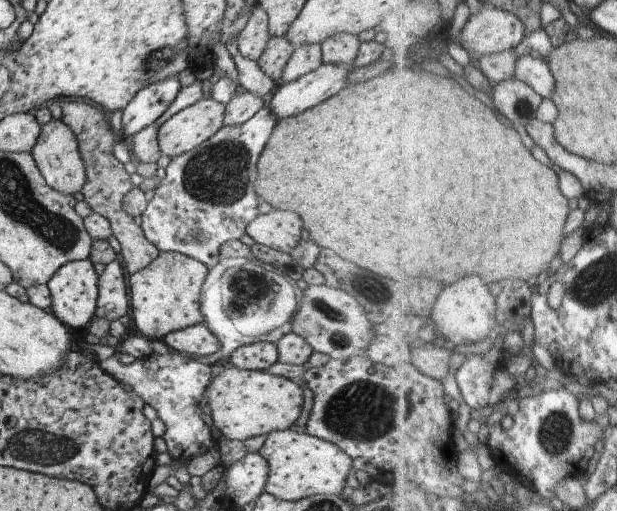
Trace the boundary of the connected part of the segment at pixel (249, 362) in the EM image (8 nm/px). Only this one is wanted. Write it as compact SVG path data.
M252 341L236 347L229 357L235 367L252 371L266 371L278 361L277 345L266 341Z

